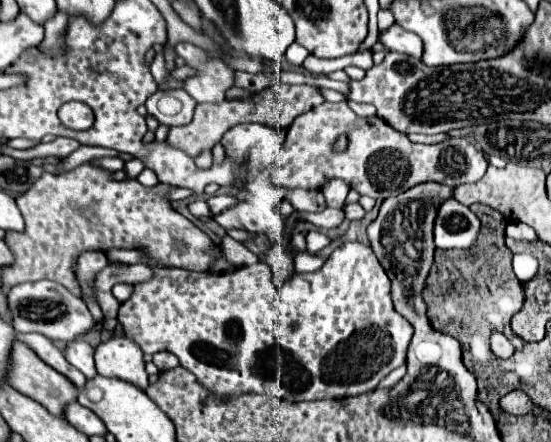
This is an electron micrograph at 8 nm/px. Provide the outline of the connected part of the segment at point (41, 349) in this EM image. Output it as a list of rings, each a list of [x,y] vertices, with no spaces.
[[[17,333],[17,339],[27,345],[37,357],[41,357],[47,365],[51,365],[53,369],[57,369],[59,373],[63,373],[65,377],[69,377],[79,389],[87,383],[87,379],[83,377],[83,373],[79,373],[67,359],[65,355],[45,337],[39,333]]]

